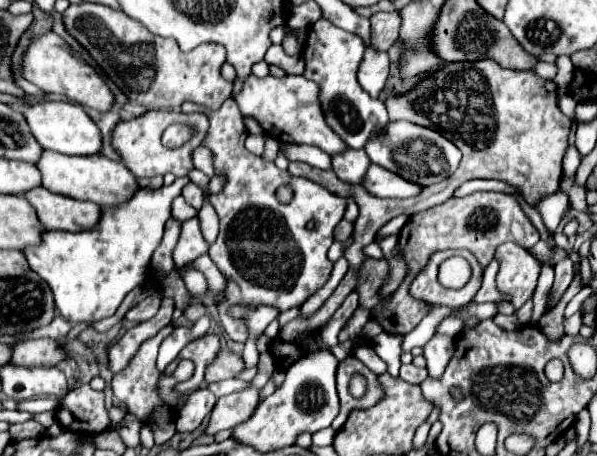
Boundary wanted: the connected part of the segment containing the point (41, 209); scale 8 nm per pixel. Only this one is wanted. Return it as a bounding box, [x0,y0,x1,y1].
[22,186,100,232]

